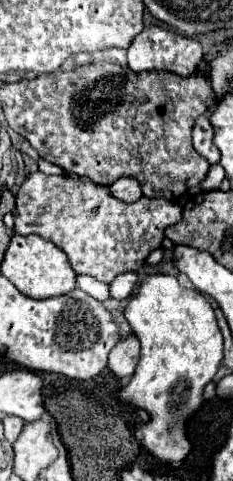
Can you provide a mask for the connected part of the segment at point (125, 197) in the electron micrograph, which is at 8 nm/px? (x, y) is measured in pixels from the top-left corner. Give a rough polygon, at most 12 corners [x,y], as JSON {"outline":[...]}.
{"outline":[[120,178],[108,186],[110,196],[122,202],[140,200],[140,184]]}

